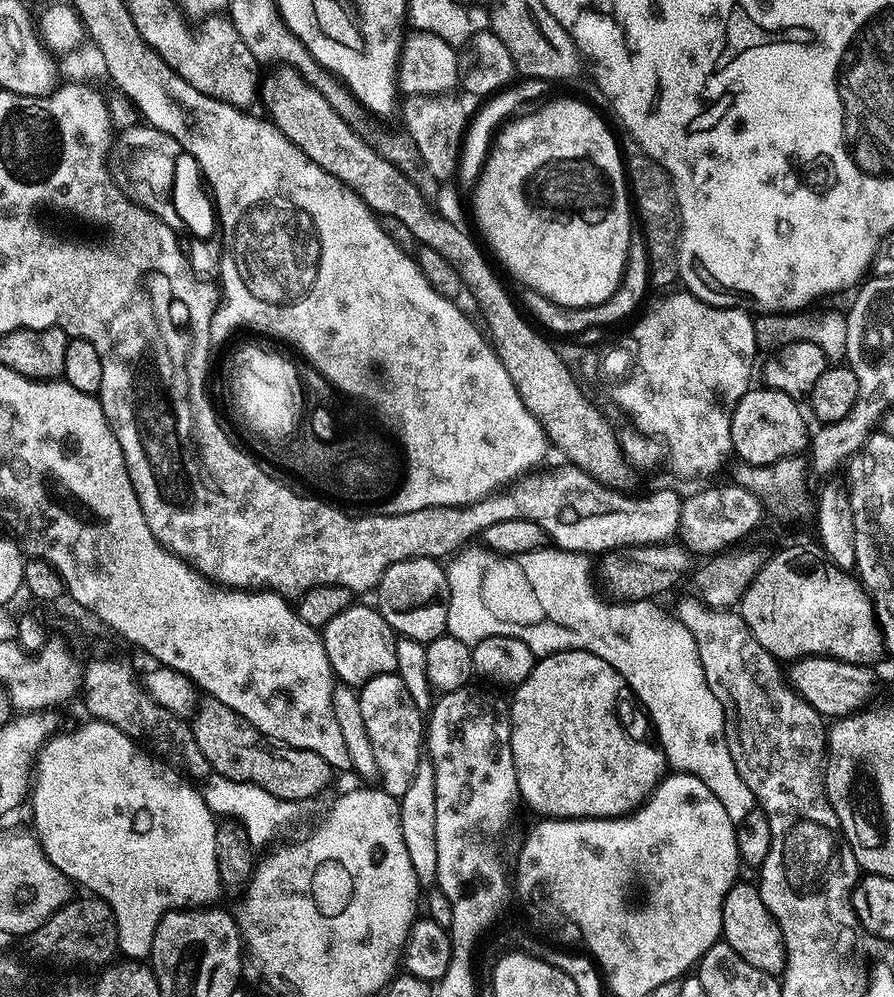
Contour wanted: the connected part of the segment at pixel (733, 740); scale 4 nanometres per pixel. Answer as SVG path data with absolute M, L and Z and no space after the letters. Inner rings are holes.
M699 597L684 598L681 600L677 608L674 608L674 615L676 619L682 622L682 626L686 630L690 630L690 634L696 643L696 653L700 659L700 668L704 672L706 682L710 686L710 690L718 698L718 702L724 708L724 719L726 721L726 739L728 742L728 749L732 755L734 766L738 770L738 774L746 782L746 786L752 791L755 803L763 808L769 814L777 812L780 816L793 816L796 820L801 820L801 825L815 826L817 829L826 832L835 832L840 827L836 812L829 801L829 797L825 791L825 777L822 773L825 771L826 765L826 724L822 719L820 713L815 710L805 701L797 692L792 691L791 685L785 680L784 670L776 657L772 656L765 647L762 646L752 632L745 626L745 622L740 617L739 611L725 610L723 608L711 608L704 603Z

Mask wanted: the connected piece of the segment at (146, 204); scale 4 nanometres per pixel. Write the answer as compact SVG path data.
M137 126L123 129L113 139L108 154L108 173L118 190L122 190L122 194L126 194L126 198L138 206L150 210L173 230L176 230L178 215L172 201L174 166L181 151L179 142L170 138L170 134L151 126Z

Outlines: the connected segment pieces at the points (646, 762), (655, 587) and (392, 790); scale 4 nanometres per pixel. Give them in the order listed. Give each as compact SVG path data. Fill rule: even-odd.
M556 652L553 656L539 657L530 675L511 696L510 723L516 785L520 787L523 803L525 800L534 811L541 812L541 817L623 817L641 807L665 775L663 751L644 737L650 732L647 715L629 699L629 689L620 673L602 658L589 652Z
M676 542L645 544L631 548L614 548L598 560L598 580L604 583L603 591L616 602L660 598L688 572L689 551ZM652 556L656 556L652 560ZM600 560L600 564L599 564Z
M396 672L370 678L359 689L359 694L362 722L366 722L366 734L370 734L370 746L374 746L374 758L378 762L379 783L383 791L401 798L415 778L419 758L426 744L425 717Z

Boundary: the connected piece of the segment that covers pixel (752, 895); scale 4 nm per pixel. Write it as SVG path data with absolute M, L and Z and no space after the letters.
M737 882L726 894L722 906L723 943L728 944L750 962L750 966L758 966L758 970L766 970L771 976L779 977L784 971L786 950L784 935L778 922L770 914L770 910L762 902L760 889L755 883Z

